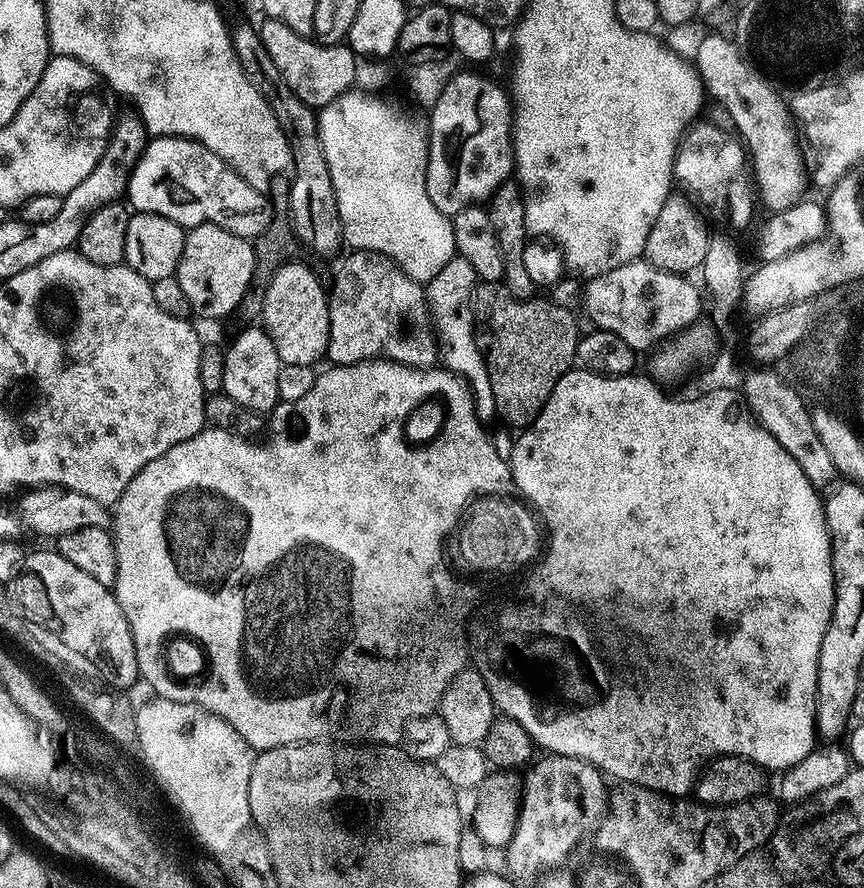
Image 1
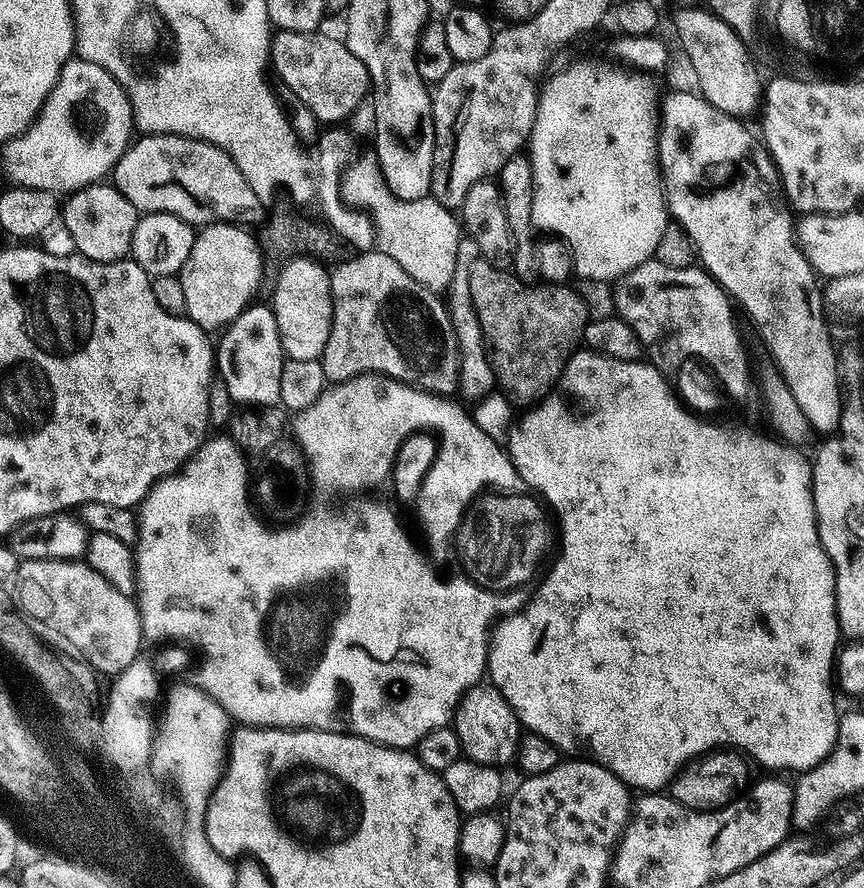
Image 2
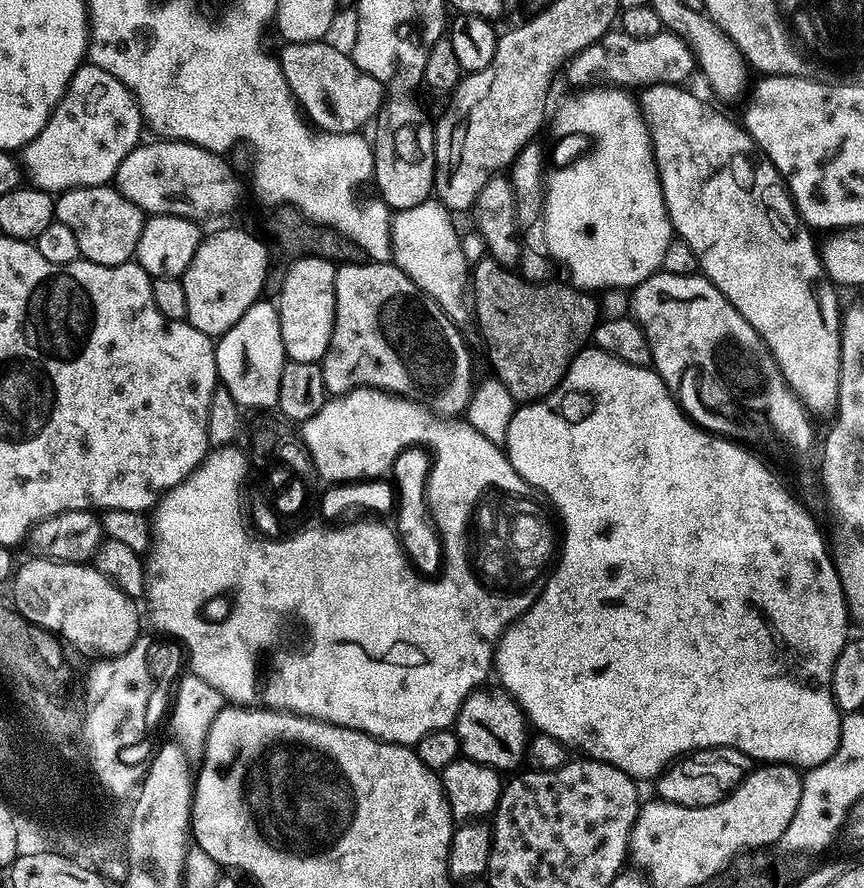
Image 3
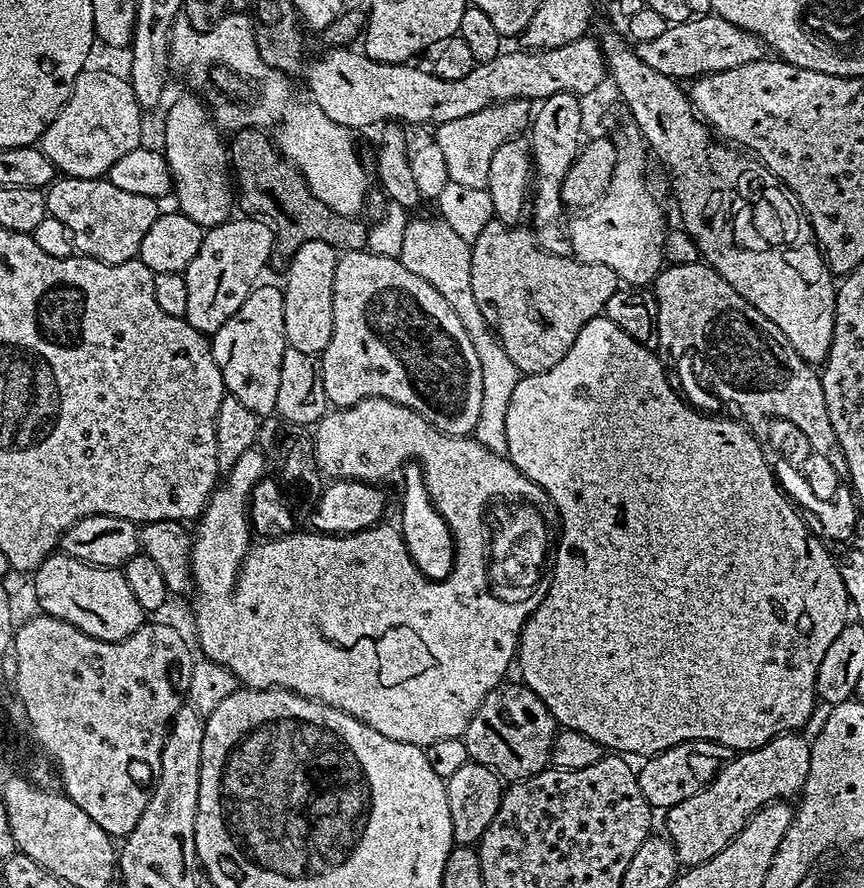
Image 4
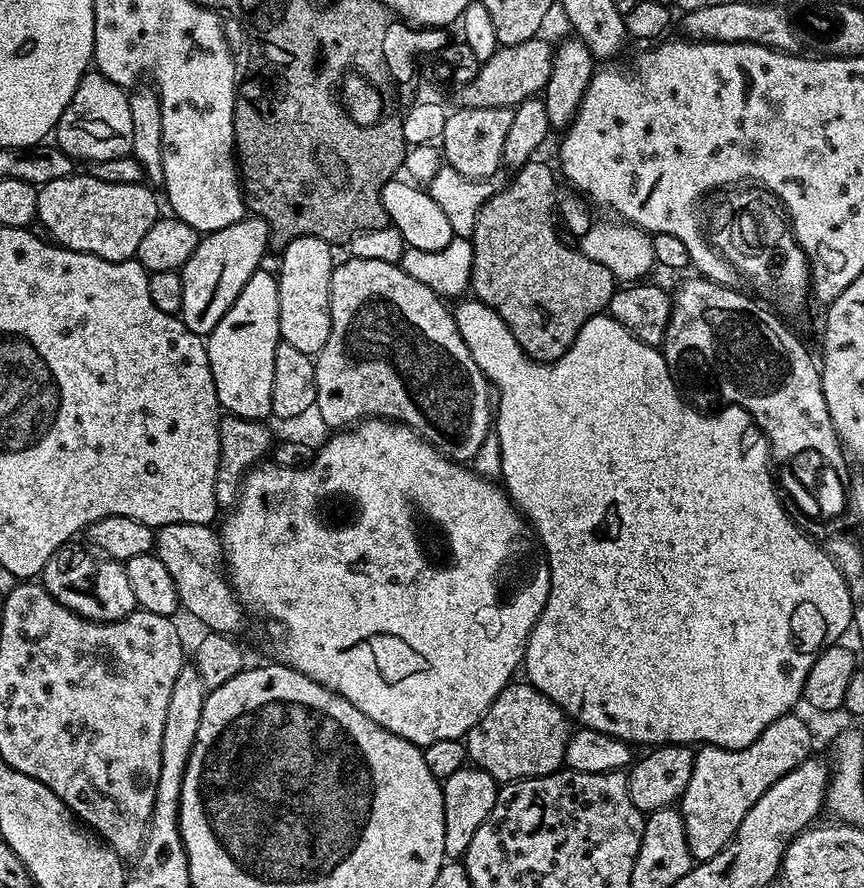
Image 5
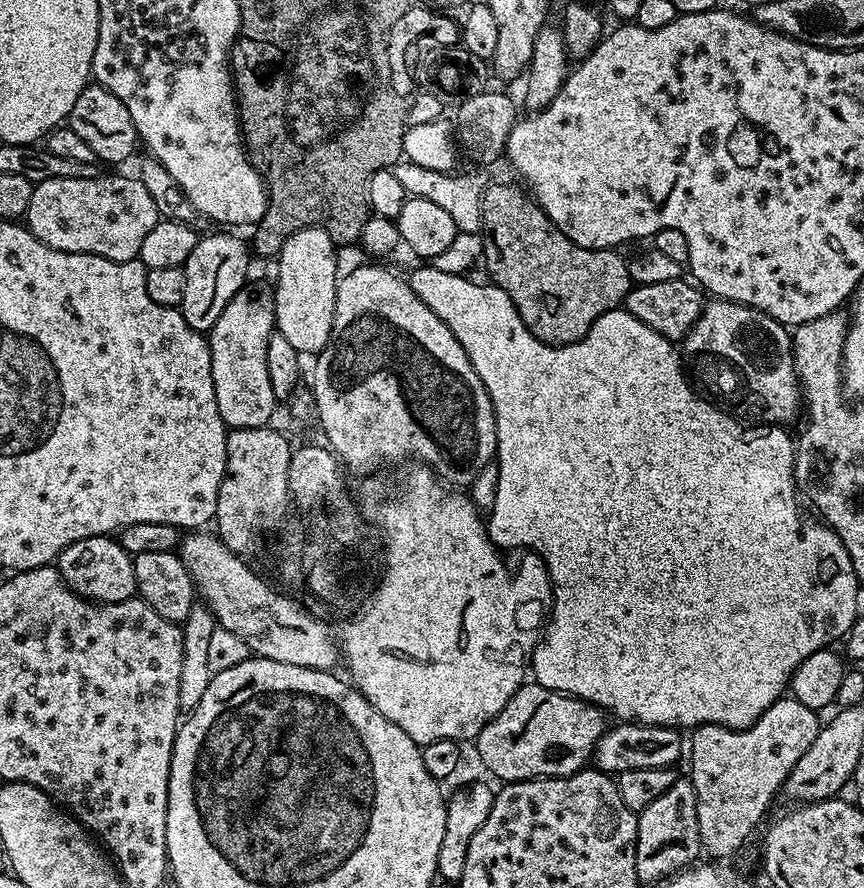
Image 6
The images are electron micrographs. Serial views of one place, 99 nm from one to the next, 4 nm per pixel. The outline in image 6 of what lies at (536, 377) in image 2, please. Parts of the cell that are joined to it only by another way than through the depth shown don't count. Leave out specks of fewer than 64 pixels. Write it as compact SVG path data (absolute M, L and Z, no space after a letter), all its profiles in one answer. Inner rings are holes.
M490 183L485 187L480 227L484 238L482 264L492 275L489 276L491 283L510 294L510 302L514 302L522 322L526 322L526 330L530 330L534 338L544 344L576 344L588 333L590 326L602 318L602 314L623 305L628 291L634 287L629 261L620 257L619 251L610 248L583 248L570 242L570 238L550 222L531 195L520 188L512 184Z

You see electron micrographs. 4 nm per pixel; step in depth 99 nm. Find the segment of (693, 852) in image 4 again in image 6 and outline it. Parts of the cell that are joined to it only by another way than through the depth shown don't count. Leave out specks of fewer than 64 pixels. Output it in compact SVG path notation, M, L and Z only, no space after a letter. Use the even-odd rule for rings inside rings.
M791 698L775 700L749 728L704 724L692 736L690 779L698 802L698 834L703 851L732 856L765 819L764 811L783 789L790 770L818 738L821 717L817 709Z

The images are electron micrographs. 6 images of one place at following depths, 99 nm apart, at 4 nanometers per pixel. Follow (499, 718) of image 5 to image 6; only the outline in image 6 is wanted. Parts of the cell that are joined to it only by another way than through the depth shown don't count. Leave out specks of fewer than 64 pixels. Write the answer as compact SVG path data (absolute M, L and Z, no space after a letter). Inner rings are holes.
M525 682L484 731L476 735L474 747L481 762L500 782L573 776L593 759L598 738L602 738L606 727L596 704L587 705L586 711L592 716L580 716L580 708L582 701L576 696Z

